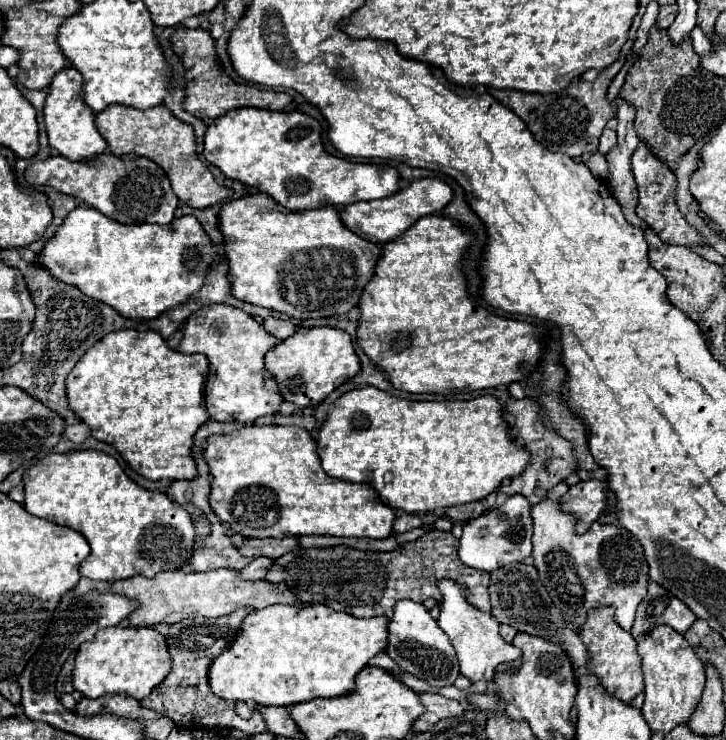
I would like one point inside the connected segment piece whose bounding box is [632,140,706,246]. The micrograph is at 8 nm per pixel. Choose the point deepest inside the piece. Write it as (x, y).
(657, 206)

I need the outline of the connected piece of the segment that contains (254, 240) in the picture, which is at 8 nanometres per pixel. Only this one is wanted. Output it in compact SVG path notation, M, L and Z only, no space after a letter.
M248 194L224 204L220 210L220 232L232 274L232 294L244 302L272 308L298 320L348 314L348 310L358 306L364 286L374 276L374 266L382 254L380 246L346 228L336 208L290 212L274 208L274 204L276 200L268 194Z

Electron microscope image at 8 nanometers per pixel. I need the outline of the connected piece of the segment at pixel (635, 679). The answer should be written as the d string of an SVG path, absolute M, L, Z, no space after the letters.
M598 606L586 614L586 622L580 630L582 642L590 652L590 670L598 676L598 680L614 694L616 698L630 704L630 700L644 690L644 676L642 676L642 658L636 652L636 640L630 632L622 630L614 620L612 606Z

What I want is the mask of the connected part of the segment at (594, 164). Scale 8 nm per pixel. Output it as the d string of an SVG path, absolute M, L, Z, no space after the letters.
M594 152L594 154L582 154L580 160L588 166L588 170L590 170L596 178L604 180L604 178L608 176L608 162L606 162L606 158L604 158L602 154L598 154L598 152Z

